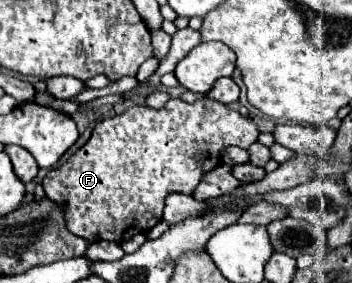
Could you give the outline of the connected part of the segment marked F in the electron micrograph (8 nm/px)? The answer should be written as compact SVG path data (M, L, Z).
M209 96L197 100L195 104L187 104L179 98L169 100L159 110L133 106L119 116L99 122L85 146L81 146L63 166L47 172L43 178L43 190L51 202L63 206L65 224L71 234L85 238L89 244L99 240L123 244L135 234L145 234L159 224L165 198L171 192L193 194L197 184L203 180L203 174L221 164L225 148L239 146L247 150L257 142L257 136L259 130L251 118L241 116L237 110L231 110Z

